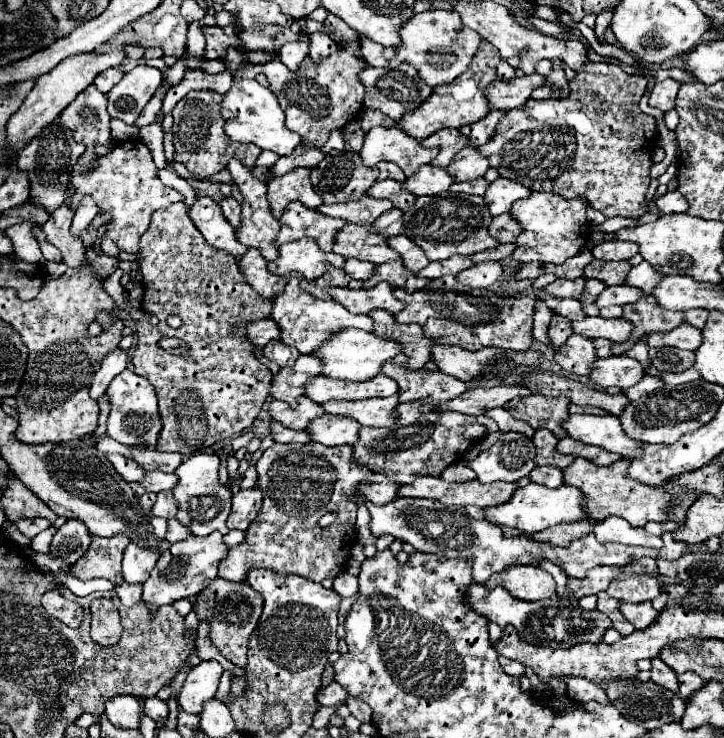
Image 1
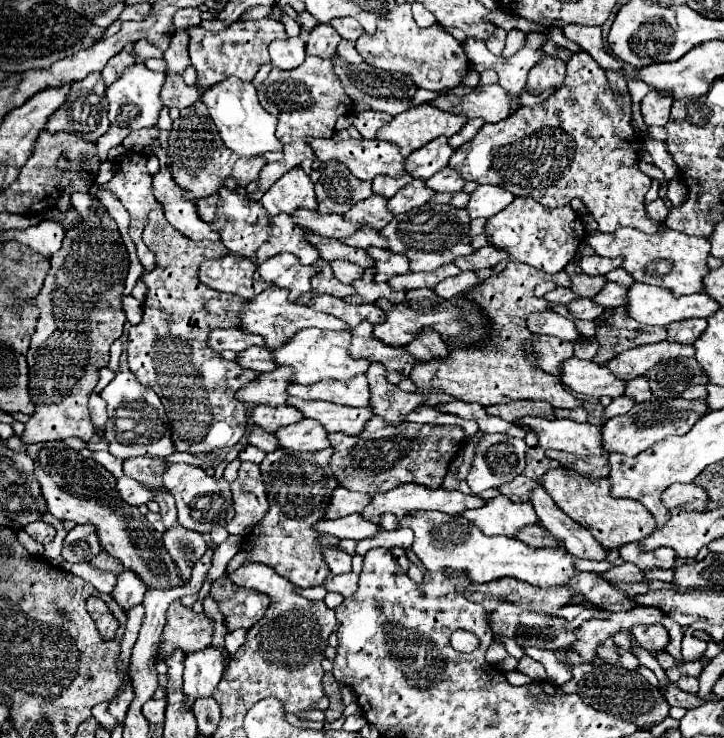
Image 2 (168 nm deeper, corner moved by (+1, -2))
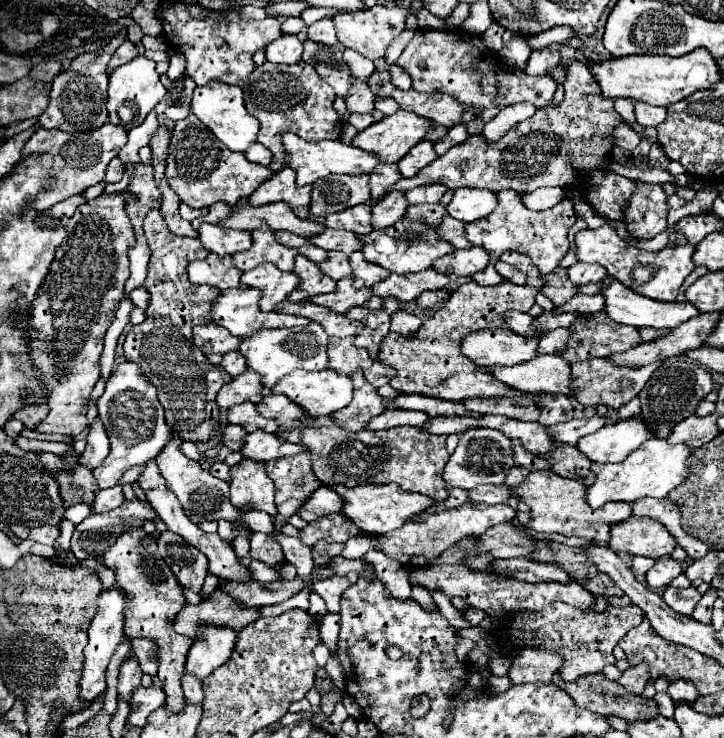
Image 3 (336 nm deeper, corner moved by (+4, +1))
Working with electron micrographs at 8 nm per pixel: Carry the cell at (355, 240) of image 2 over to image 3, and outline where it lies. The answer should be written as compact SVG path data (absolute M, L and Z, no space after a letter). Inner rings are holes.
M326 228L322 234L316 234L310 238L316 246L324 250L340 250L344 254L352 254L354 250L362 250L362 240L358 234L350 234L348 230L330 230Z

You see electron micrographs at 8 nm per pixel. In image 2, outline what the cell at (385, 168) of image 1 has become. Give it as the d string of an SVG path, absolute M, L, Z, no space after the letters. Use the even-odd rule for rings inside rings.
M407 173L399 175L399 177L375 177L373 179L373 193L381 195L385 199L391 199L409 181L411 181L411 175L407 175Z

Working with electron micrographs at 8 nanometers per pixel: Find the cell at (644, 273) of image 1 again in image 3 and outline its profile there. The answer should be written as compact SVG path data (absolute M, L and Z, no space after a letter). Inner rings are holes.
M576 294L572 300L568 300L564 306L556 308L556 312L578 312L578 314L592 314L600 312L606 306L606 298L602 294L586 296L586 294Z

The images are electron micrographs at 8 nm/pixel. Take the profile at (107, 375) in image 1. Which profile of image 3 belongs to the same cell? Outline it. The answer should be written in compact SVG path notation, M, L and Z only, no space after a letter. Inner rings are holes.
M94 418L94 422L90 426L90 432L88 432L88 444L86 444L84 454L80 456L80 462L84 466L88 466L90 470L94 470L106 458L108 450L110 450L110 444L108 444L106 430L102 426L102 420Z

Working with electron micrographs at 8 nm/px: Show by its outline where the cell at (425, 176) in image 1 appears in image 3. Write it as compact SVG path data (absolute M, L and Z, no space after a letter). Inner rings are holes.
M402 190L388 192L378 202L378 206L372 208L372 226L376 230L392 226L398 218L402 218L406 214L406 208L408 208L408 202L406 202L406 196Z

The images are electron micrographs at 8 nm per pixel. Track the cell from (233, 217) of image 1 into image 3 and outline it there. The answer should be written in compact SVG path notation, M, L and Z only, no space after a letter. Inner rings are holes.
M180 204L180 216L184 218L184 220L188 220L188 222L192 222L192 220L196 220L196 218L202 218L204 214L208 212L208 208L190 208L190 206L186 206L186 204Z

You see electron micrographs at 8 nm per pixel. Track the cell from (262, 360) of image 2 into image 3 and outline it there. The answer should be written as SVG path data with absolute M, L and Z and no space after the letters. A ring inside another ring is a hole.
M230 352L230 354L224 354L224 360L220 362L220 366L230 374L230 376L240 376L246 372L246 358L242 358L242 354L236 352Z

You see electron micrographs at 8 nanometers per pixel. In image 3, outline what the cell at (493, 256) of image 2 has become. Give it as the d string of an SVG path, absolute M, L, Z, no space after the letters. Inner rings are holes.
M474 246L468 250L456 250L446 258L438 258L438 262L434 262L434 268L438 272L448 272L456 276L472 276L484 270L488 264L490 264L490 256L486 254L486 250Z

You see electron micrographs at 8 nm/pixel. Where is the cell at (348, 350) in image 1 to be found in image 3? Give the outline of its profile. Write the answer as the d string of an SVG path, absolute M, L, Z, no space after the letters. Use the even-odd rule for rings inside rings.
M316 322L302 326L302 330L258 330L254 336L242 338L240 352L248 360L248 368L256 370L262 376L262 384L272 388L286 374L304 368L304 370L326 370L328 368L328 334Z

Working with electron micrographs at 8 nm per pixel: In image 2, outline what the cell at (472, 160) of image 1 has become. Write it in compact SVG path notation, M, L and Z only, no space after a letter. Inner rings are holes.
M445 167L445 169L437 171L431 179L427 179L425 185L435 193L457 193L463 189L465 181L461 181L461 177L457 177L457 173L453 173L449 167Z

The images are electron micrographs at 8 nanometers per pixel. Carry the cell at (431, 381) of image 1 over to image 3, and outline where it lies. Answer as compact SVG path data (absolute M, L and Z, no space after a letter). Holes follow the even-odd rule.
M356 370L352 374L352 382L354 382L352 402L346 408L334 412L332 418L336 418L338 424L344 426L346 430L358 432L366 428L366 422L370 422L370 418L382 414L386 410L386 404L378 390L370 386L366 378L362 378L362 370Z

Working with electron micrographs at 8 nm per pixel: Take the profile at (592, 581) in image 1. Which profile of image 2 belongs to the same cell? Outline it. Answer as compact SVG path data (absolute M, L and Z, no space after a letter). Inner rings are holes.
M623 563L619 567L613 567L607 573L601 573L601 577L607 579L607 581L613 581L613 583L619 583L619 581L625 581L625 583L645 581L643 571L637 565L633 565L633 563Z

